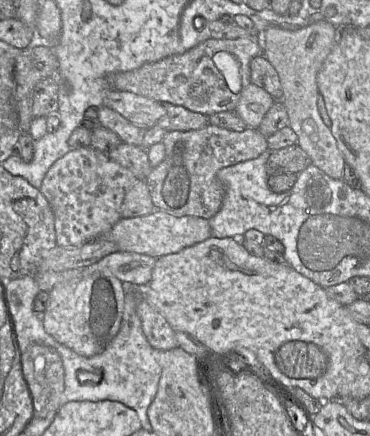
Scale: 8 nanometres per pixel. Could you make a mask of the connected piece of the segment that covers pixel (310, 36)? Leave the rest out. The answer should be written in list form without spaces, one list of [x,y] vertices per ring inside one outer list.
[[[316,21],[296,30],[270,26],[257,33],[263,38],[263,55],[278,73],[289,126],[297,134],[297,144],[309,155],[312,164],[333,179],[343,179],[345,160],[330,128],[323,122],[317,107],[317,74],[337,42],[339,29],[327,21]]]

